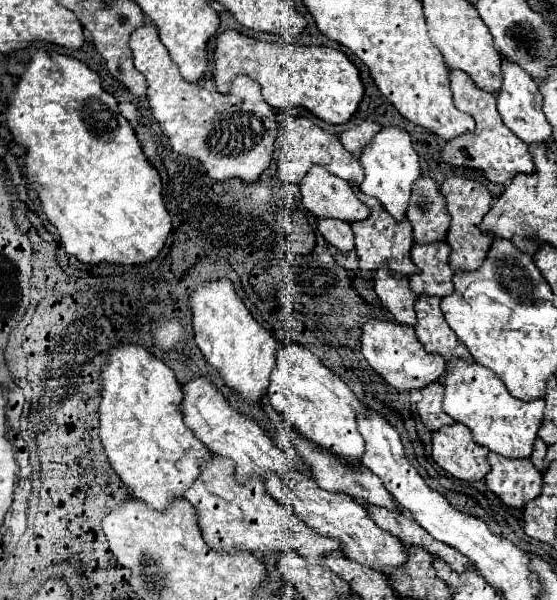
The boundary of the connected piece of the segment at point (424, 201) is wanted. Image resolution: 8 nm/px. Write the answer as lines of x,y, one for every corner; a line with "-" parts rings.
419,177
415,181
407,219
413,225
415,243
425,245
445,241
449,229
449,213
445,209
445,199
439,193
439,187
431,179

